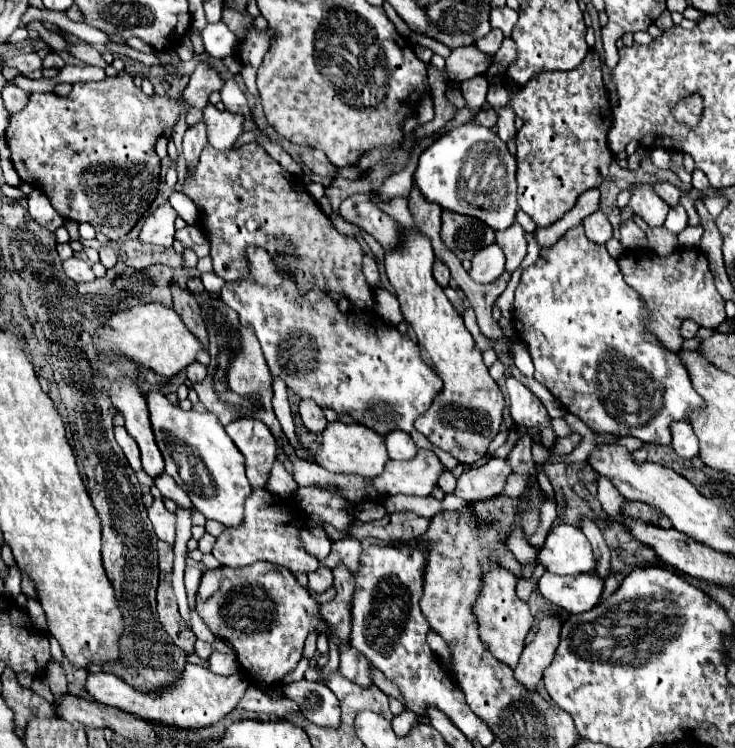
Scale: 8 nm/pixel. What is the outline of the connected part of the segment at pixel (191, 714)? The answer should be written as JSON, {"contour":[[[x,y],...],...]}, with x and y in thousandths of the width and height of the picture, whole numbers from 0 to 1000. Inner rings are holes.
{"contour":[[[257,888],[257,890],[252,890],[252,898],[238,917],[222,920],[222,922],[205,925],[205,928],[189,925],[189,922],[178,920],[176,914],[170,914],[165,906],[159,906],[154,901],[143,901],[143,898],[121,901],[113,920],[129,939],[143,941],[143,944],[156,944],[186,960],[216,963],[222,968],[241,971],[241,973],[276,973],[276,971],[287,971],[293,965],[298,965],[303,957],[317,952],[322,947],[325,936],[331,933],[336,917],[339,914],[333,912],[333,906],[328,901],[298,904],[298,901],[290,901],[284,893]]]}

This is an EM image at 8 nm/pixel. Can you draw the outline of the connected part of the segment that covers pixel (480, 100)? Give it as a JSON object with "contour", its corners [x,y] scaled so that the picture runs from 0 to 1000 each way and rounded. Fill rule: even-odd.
{"contour":[[[646,102],[646,104],[638,104],[627,112],[627,123],[635,134],[635,142],[649,147],[660,139],[660,128],[663,128],[663,120],[665,120],[665,110],[663,104],[657,102]]]}

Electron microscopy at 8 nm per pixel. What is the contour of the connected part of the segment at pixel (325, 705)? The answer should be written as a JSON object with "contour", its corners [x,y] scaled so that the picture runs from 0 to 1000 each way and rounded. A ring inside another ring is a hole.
{"contour":[[[399,912],[385,920],[388,930],[401,936],[410,947],[410,955],[431,968],[431,971],[445,971],[445,973],[461,973],[464,960],[461,960],[461,936],[459,930],[434,912]]]}

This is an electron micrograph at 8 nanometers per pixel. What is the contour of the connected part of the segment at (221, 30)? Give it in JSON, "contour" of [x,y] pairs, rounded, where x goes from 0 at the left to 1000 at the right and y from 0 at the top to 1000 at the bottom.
{"contour":[[[282,32],[279,40],[273,43],[276,56],[279,56],[279,67],[290,75],[290,78],[306,78],[314,75],[322,64],[322,48],[314,45],[314,40],[303,32]]]}

